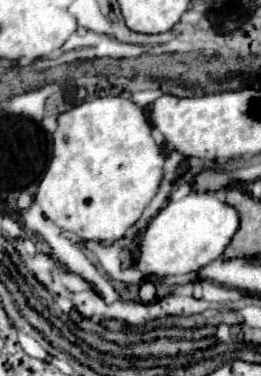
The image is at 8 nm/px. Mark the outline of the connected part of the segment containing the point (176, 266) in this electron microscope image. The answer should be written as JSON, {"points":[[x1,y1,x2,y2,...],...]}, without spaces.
{"points":[[181,182,173,190,166,207,162,207,142,231,134,265,150,279,196,273,204,265,222,257,236,229,236,209,216,199,212,193,193,193,189,182]]}

